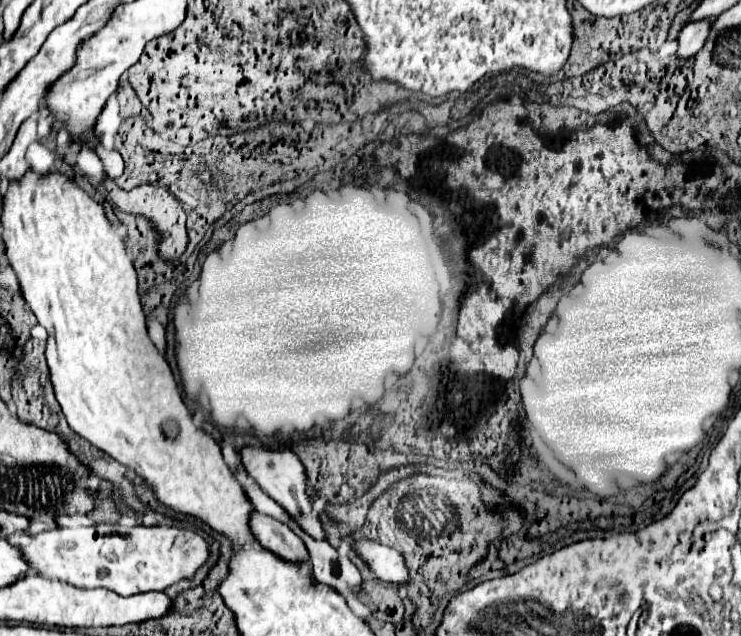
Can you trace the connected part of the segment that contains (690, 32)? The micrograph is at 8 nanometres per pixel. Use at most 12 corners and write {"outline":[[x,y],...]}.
{"outline":[[714,18],[690,22],[678,36],[678,56],[694,56],[706,42]]}

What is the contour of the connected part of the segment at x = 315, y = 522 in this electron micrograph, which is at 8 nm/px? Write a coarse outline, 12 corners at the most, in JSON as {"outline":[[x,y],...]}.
{"outline":[[240,450],[246,472],[302,524],[326,540],[292,450]]}

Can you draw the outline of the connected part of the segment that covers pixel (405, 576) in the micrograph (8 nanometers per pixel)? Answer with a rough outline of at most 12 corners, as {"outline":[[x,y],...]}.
{"outline":[[374,540],[352,550],[378,580],[406,588],[410,572],[398,550]]}

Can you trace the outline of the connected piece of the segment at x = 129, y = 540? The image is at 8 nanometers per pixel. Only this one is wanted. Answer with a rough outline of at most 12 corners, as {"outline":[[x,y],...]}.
{"outline":[[176,526],[54,528],[32,568],[134,596],[188,580],[210,544]]}

